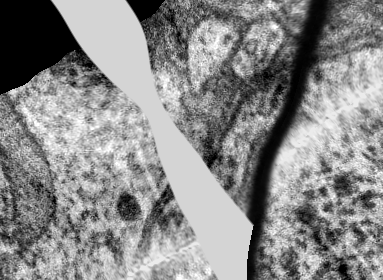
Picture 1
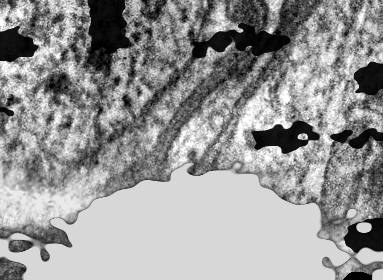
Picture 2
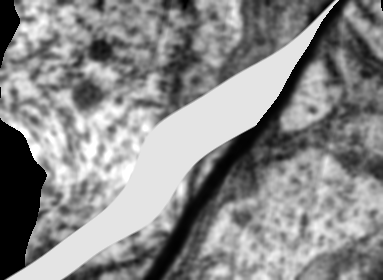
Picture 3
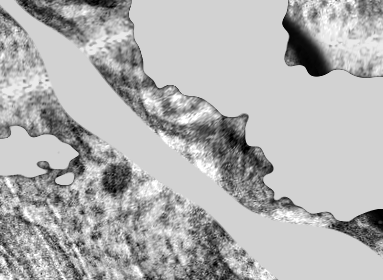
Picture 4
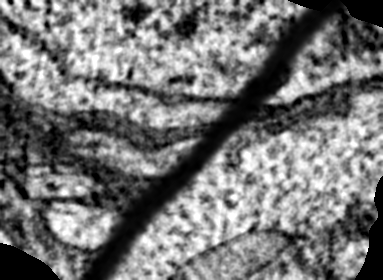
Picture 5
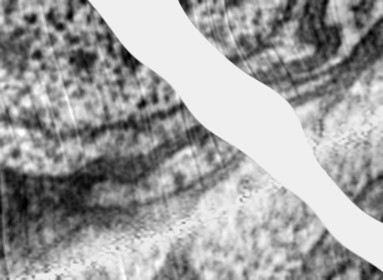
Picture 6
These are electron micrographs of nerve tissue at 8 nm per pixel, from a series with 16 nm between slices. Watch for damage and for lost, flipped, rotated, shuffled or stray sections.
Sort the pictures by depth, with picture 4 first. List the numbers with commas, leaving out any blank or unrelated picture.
4, 1, 5, 6, 2, 3

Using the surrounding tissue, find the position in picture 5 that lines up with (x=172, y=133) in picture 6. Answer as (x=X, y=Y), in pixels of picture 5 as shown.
(x=196, y=121)

